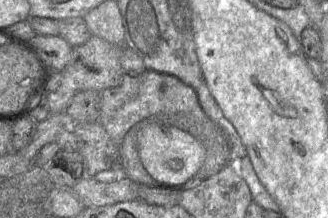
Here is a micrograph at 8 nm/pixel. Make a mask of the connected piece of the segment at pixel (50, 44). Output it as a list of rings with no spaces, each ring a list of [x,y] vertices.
[[[36,34],[26,41],[37,51],[41,60],[54,71],[61,71],[70,60],[73,47],[61,36]]]

